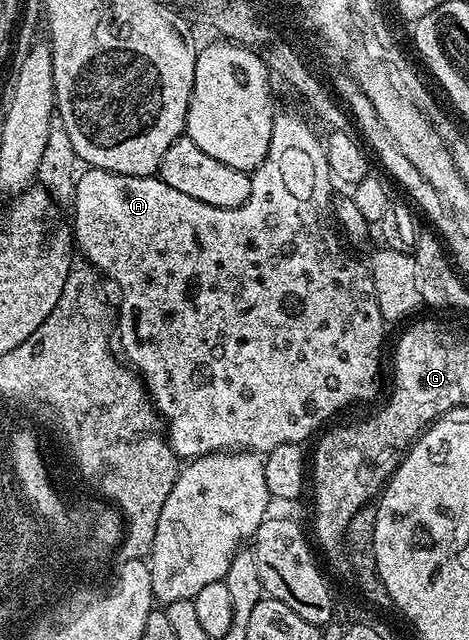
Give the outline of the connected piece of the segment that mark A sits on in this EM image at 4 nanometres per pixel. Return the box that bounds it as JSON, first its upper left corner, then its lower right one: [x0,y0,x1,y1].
[71,111,387,461]

